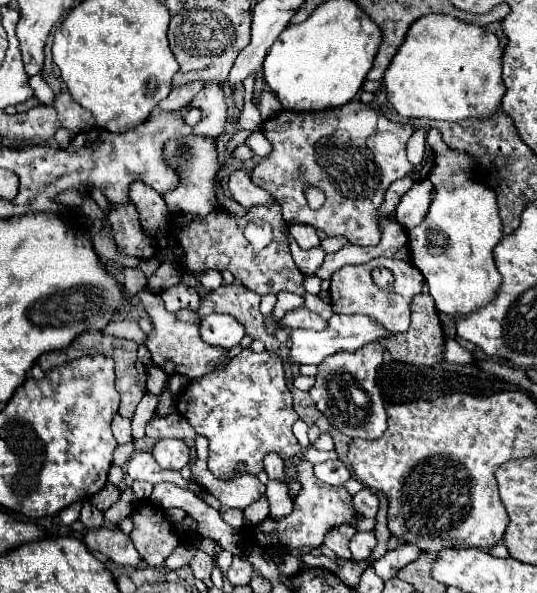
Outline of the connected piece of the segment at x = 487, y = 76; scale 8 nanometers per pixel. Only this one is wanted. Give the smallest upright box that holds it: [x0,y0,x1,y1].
[384,16,506,122]

